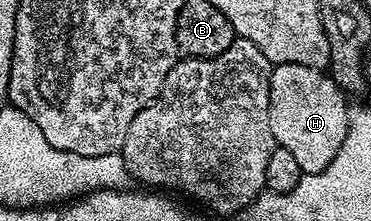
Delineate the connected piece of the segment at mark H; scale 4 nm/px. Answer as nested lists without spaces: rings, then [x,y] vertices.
[[[276,64],[272,66],[268,119],[277,146],[294,155],[301,175],[315,176],[338,156],[342,140],[348,138],[349,99],[331,73],[315,66]]]

